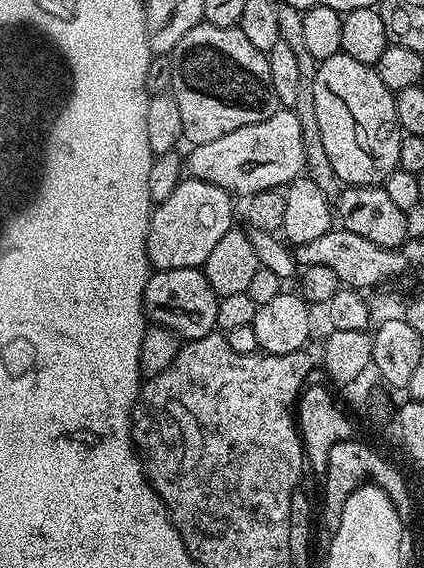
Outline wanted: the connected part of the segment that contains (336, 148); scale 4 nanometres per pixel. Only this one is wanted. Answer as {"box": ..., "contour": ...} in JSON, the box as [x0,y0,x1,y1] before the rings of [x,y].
{"box":[313,53,404,187],"contour":[[[342,53],[322,60],[315,69],[313,105],[317,109],[321,145],[325,145],[325,154],[333,164],[333,173],[339,178],[340,184],[349,187],[378,187],[387,180],[389,173],[397,170],[404,133],[397,121],[394,94],[383,84],[372,64],[353,61],[353,57]]]}

